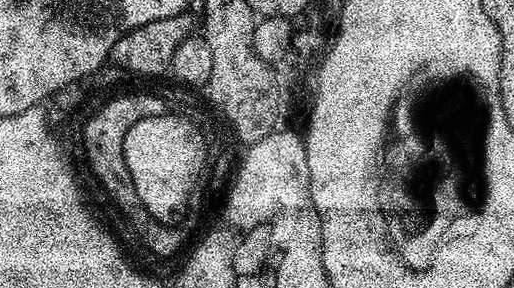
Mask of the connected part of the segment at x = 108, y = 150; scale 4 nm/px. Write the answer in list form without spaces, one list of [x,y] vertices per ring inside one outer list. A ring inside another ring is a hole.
[[[145,92],[134,98],[120,99],[119,102],[113,102],[108,109],[100,114],[96,121],[92,122],[88,128],[88,150],[92,157],[92,164],[100,178],[104,179],[104,185],[108,186],[107,191],[112,191],[121,203],[136,218],[136,224],[139,225],[143,236],[143,245],[149,251],[156,253],[160,260],[167,259],[167,252],[176,251],[176,246],[181,246],[181,233],[176,225],[167,226],[159,223],[154,216],[140,203],[134,188],[134,180],[130,176],[130,168],[126,168],[126,152],[124,151],[124,141],[126,132],[138,124],[138,120],[146,120],[150,116],[162,116],[169,113],[170,106],[163,102],[164,99],[159,93],[154,96],[148,96]]]

